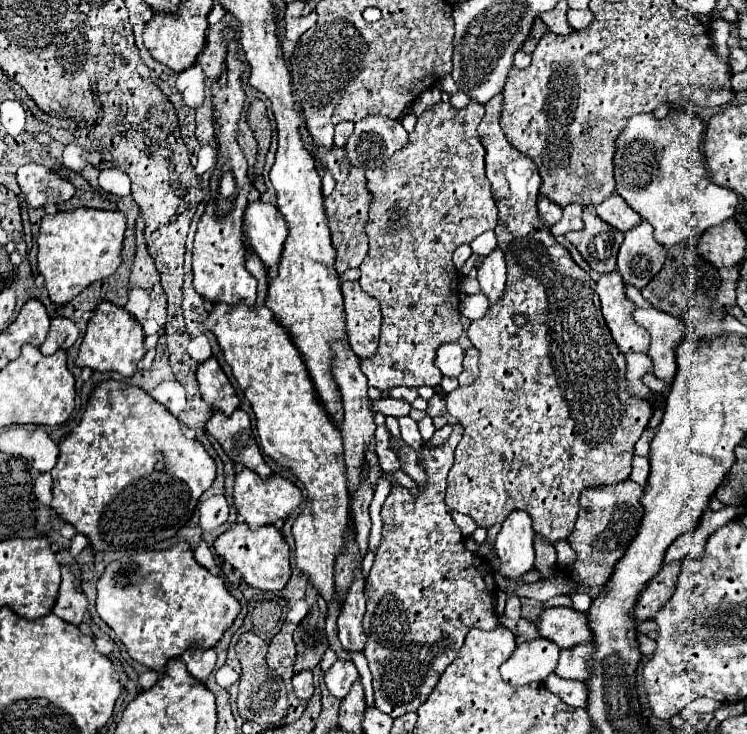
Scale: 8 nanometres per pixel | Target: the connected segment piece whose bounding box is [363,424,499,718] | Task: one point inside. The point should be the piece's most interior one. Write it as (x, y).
(425, 592)

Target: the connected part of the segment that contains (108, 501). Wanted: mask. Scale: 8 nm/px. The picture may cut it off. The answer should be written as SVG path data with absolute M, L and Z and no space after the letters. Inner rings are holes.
M117 380L101 382L93 390L83 420L59 442L59 448L59 460L51 470L51 508L87 536L95 550L147 550L173 538L191 520L199 496L215 480L215 462L201 442L185 438L179 420L145 390Z

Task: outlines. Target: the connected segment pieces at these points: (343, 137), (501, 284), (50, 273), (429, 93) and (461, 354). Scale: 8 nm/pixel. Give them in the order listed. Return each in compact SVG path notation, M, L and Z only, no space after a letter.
M339 122L335 126L335 146L345 146L351 134L353 134L353 122Z
M497 248L495 252L491 252L483 264L479 266L479 276L477 276L479 284L481 284L481 292L489 298L489 304L495 304L503 298L503 290L505 290L505 258L503 252Z
M75 208L69 212L47 214L41 220L39 244L39 272L45 278L45 288L51 302L67 304L87 286L109 278L121 264L121 244L125 232L125 214L93 208Z
M431 86L431 88L427 88L417 100L415 100L415 104L413 104L413 112L415 112L415 116L419 116L425 108L431 108L433 104L437 104L441 100L441 90L439 90L439 86Z
M447 342L447 344L439 346L437 356L435 356L435 364L441 368L441 372L445 376L457 378L463 370L463 366L461 366L463 358L465 358L465 350L457 342Z

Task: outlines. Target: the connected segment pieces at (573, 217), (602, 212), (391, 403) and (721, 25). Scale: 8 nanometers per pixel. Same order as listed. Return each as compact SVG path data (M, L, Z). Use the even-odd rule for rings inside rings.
M569 204L569 206L565 206L563 208L563 218L557 224L551 226L551 234L563 236L569 230L581 230L583 228L581 214L583 214L583 206L581 204Z
M617 192L609 196L605 202L601 202L599 206L595 206L595 210L601 220L605 220L607 224L611 224L621 232L627 232L641 222L641 216Z
M381 398L378 401L372 402L372 410L381 412L385 416L402 417L409 415L411 406L403 400L393 398Z
M717 18L717 20L711 22L711 34L713 34L711 38L713 38L715 46L717 46L717 52L723 54L723 58L729 58L727 38L729 38L729 34L731 34L731 24L725 22L725 20L721 20L721 18Z

